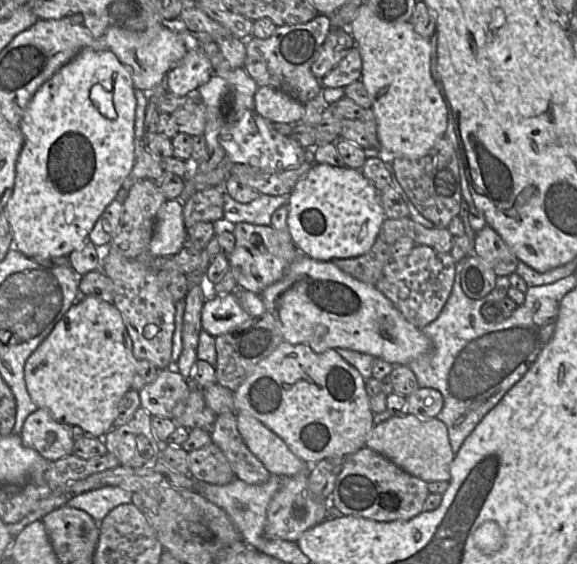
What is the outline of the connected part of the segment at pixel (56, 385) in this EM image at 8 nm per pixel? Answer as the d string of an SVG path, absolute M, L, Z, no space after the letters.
M79 296L27 359L24 378L27 391L38 408L47 410L60 423L79 426L88 436L103 438L114 427L122 397L132 388L137 361L132 340L116 306L95 296Z

